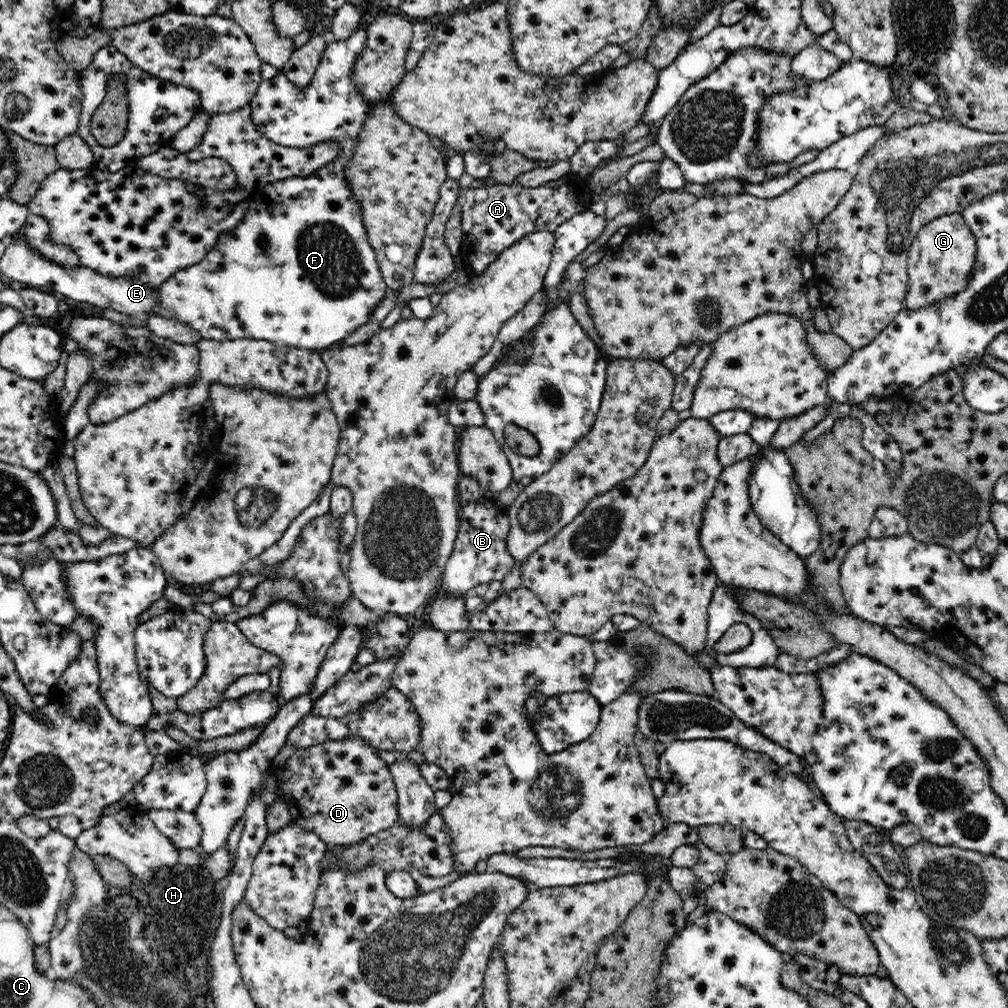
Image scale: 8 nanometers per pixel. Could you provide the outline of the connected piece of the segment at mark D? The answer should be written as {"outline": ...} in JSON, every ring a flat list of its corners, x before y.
{"outline":[[348,734,342,740,328,740,322,744,296,750,286,760,280,778,271,772,271,791,289,808,291,821,288,824,296,823,302,829,314,832,320,840,330,846,360,843,368,836,397,824,399,812,395,782,389,764,384,762,377,752,378,748,354,734]]}

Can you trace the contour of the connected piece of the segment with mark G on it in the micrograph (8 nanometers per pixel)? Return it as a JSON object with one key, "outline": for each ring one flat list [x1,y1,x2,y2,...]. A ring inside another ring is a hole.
{"outline":[[960,213,940,216,920,228,908,250,904,311,918,310,955,296,968,286,976,262,976,239]]}

